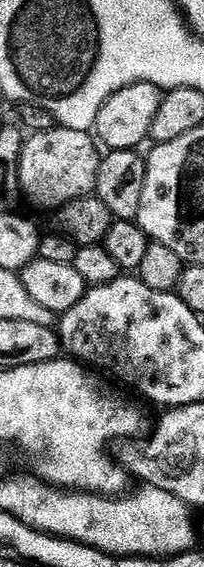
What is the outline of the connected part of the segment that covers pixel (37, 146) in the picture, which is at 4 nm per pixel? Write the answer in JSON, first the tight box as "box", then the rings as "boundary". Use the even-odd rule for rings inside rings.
{"box":[18,126,100,210],"boundary":[[[53,126],[47,132],[38,132],[27,139],[19,158],[18,176],[21,191],[38,204],[57,210],[63,204],[81,200],[95,191],[100,163],[99,145],[90,132],[81,132]],[[95,144],[95,145],[94,145]],[[98,147],[98,148],[97,148]]]}

